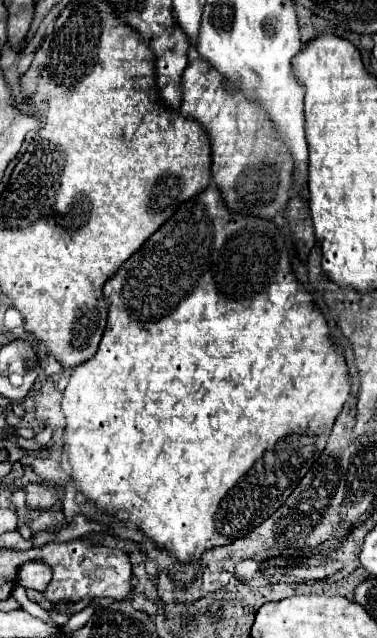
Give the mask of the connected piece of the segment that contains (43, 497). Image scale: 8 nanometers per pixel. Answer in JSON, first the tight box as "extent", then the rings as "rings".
{"extent":[24,483,58,511],"rings":[[[38,483],[26,485],[24,491],[26,491],[26,509],[36,509],[36,511],[48,509],[58,499],[56,489],[50,489],[50,487],[38,485]]]}

